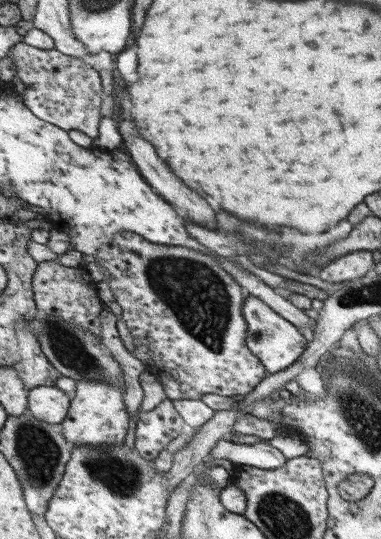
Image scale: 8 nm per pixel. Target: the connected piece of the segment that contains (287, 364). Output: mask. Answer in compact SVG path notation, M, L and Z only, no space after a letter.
M248 296L244 313L247 318L247 345L251 353L256 354L262 364L266 366L269 374L282 372L284 369L294 367L297 359L305 349L305 337L297 331L295 324L291 325L282 315L268 306L261 298Z

